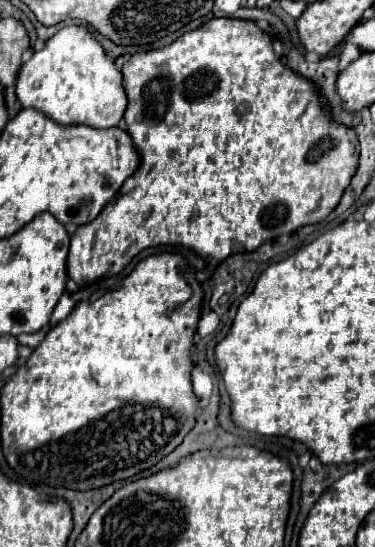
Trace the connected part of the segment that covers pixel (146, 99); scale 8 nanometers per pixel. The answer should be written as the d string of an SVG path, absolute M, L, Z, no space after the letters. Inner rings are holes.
M230 17L210 19L198 29L178 37L172 45L134 53L130 61L122 67L122 73L124 73L124 87L128 95L128 109L124 115L126 129L130 137L134 139L136 149L140 151L142 163L138 171L122 185L112 205L106 205L94 221L78 227L78 231L72 235L70 253L68 253L68 277L74 279L78 285L94 283L102 279L106 273L108 277L118 275L132 261L134 255L138 255L142 249L152 247L152 245L184 245L184 247L194 249L202 257L210 257L218 261L224 261L232 253L254 251L270 239L276 239L284 233L296 231L298 227L326 219L334 211L334 207L340 203L342 193L346 191L346 187L350 185L358 169L356 133L350 127L332 121L330 107L322 103L322 95L318 95L318 87L314 87L310 79L292 71L276 57L270 37L254 21L230 19Z

